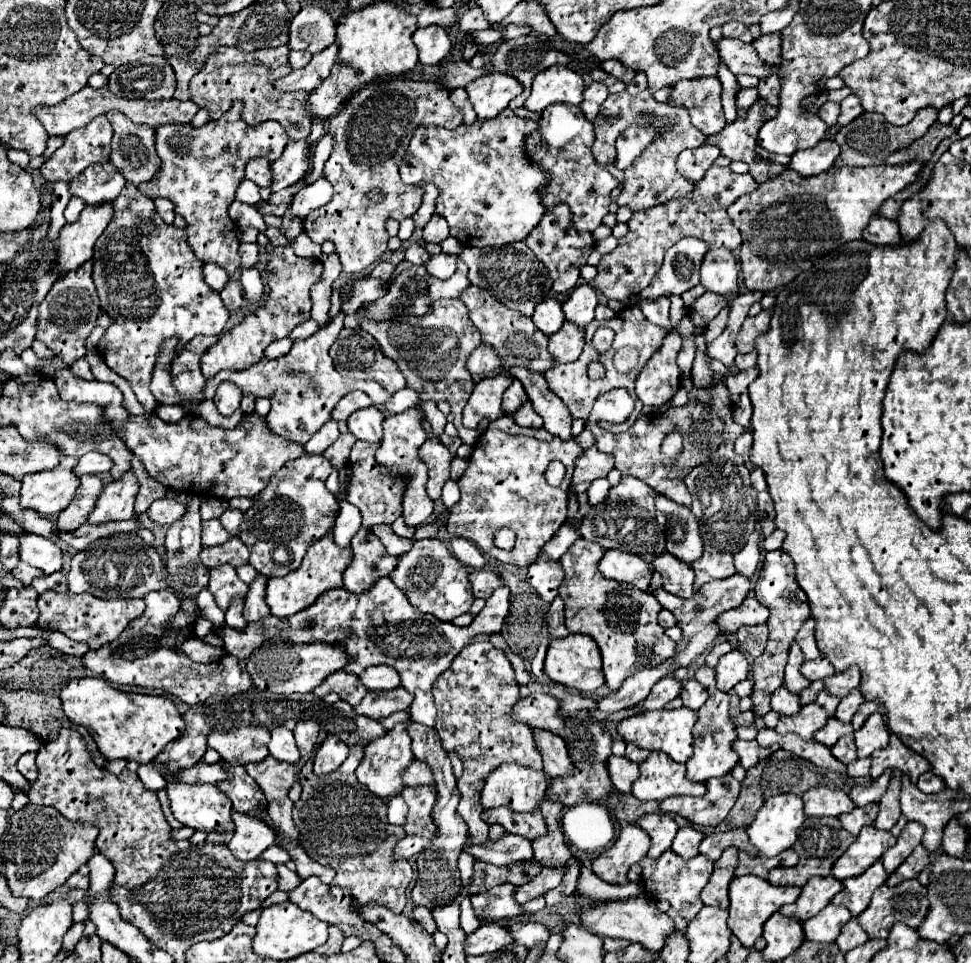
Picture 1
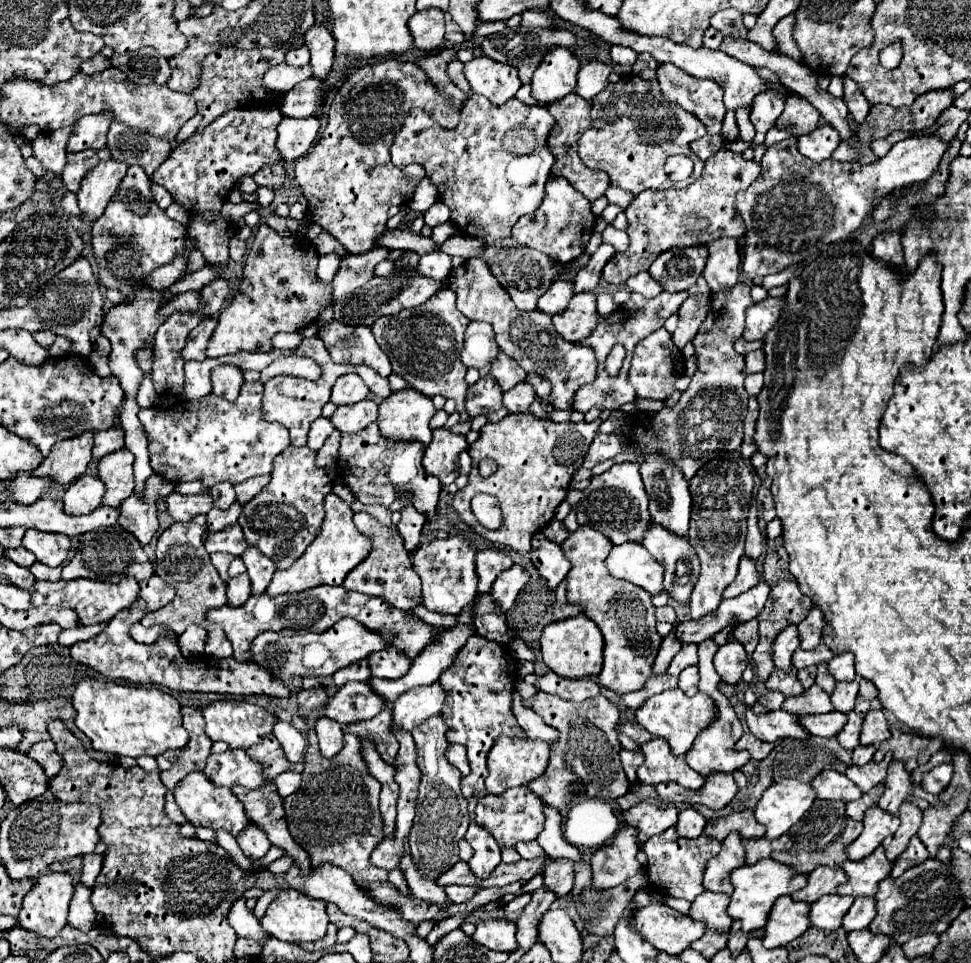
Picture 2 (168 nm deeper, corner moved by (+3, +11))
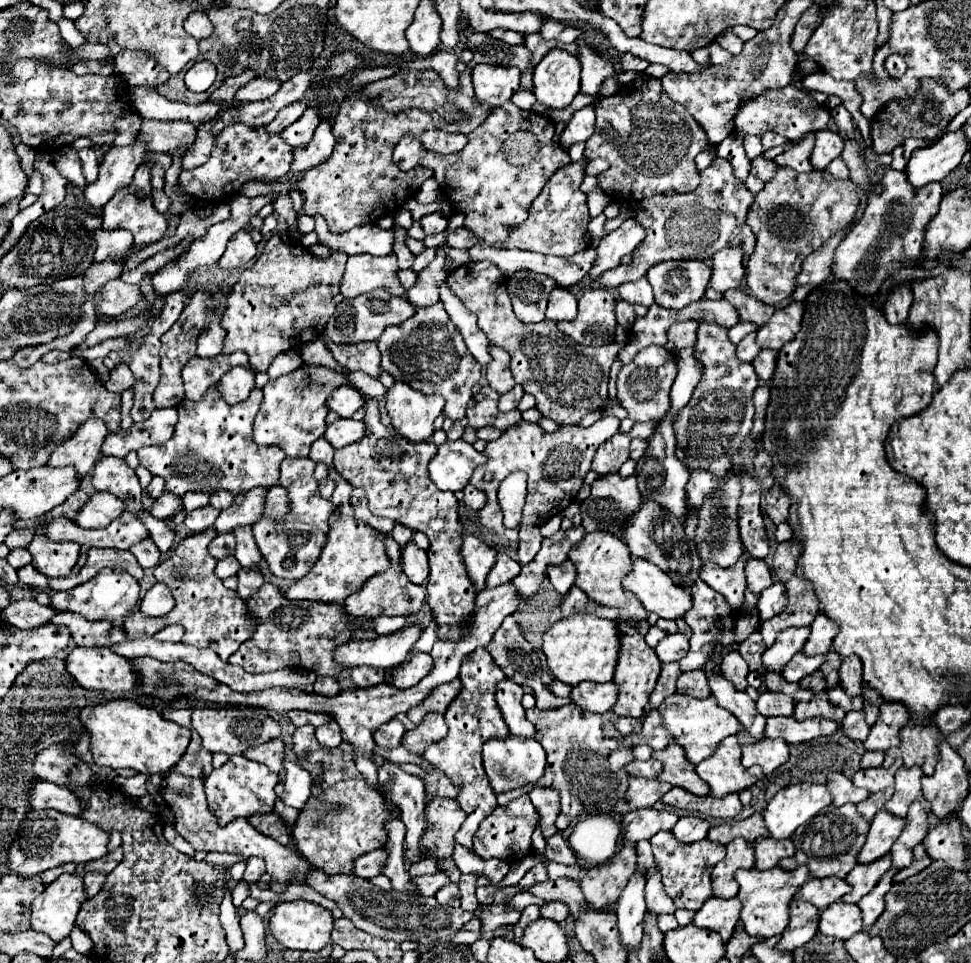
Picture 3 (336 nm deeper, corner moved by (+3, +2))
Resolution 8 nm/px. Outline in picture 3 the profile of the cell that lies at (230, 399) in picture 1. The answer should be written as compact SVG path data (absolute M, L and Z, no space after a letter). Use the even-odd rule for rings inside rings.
M233 367L221 381L215 383L215 389L221 393L227 405L241 403L249 397L251 389L255 387L255 375L245 367Z

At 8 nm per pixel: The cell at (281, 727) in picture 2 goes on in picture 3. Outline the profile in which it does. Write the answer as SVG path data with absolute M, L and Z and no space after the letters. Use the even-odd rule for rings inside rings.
M287 755L283 759L283 769L285 769L285 793L281 799L285 805L301 809L311 795L311 777L297 761L291 761Z

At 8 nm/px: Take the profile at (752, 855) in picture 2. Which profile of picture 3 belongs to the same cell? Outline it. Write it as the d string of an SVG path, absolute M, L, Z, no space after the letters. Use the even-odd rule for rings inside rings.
M759 837L753 843L753 849L755 849L755 867L759 871L773 869L773 867L777 867L781 859L791 857L795 853L791 839L775 840L771 837L767 837L767 839Z

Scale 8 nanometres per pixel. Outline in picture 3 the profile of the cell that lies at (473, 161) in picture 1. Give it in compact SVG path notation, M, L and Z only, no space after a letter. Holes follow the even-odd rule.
M507 101L503 107L491 109L489 117L467 135L469 143L461 153L433 153L423 149L421 141L413 135L405 135L395 145L393 161L405 171L417 165L433 169L433 177L443 195L457 213L465 215L463 227L487 245L495 245L507 241L509 233L529 215L533 199L541 193L549 177L569 163L567 151L557 151L553 135L555 127L549 117L535 111L523 111Z

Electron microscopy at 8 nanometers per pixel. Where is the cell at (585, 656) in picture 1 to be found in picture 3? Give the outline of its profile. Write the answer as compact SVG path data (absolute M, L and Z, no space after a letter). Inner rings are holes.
M573 615L561 619L543 635L543 653L547 657L551 673L555 675L555 679L571 687L579 685L581 681L597 683L611 681L617 663L617 651L619 651L617 623L593 615Z

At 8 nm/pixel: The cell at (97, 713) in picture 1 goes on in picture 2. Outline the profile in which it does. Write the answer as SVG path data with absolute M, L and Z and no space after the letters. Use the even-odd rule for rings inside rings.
M95 678L81 680L73 692L73 708L77 710L75 726L91 740L93 750L115 756L159 756L167 750L183 748L189 740L181 724L179 702L157 688L121 686Z

